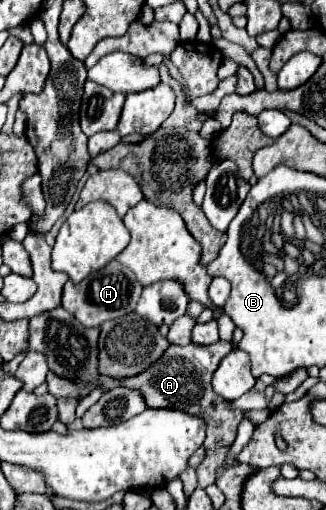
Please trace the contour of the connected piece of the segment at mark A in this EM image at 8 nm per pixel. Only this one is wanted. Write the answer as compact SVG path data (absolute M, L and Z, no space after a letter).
M218 341L212 345L198 345L198 343L188 343L184 347L180 345L170 345L170 349L160 357L160 361L156 365L152 365L152 369L146 369L144 373L140 373L138 377L128 377L128 379L112 379L106 375L100 375L100 379L92 385L102 385L104 391L112 389L114 385L126 385L132 389L140 389L146 405L148 407L166 407L166 409L182 409L186 413L194 413L200 417L206 417L208 429L206 429L206 443L202 449L198 449L198 453L194 453L190 457L190 467L198 467L208 449L214 447L222 447L222 445L232 445L236 439L236 429L238 423L244 415L248 415L252 419L254 425L260 425L262 421L266 421L266 417L270 415L270 411L262 409L262 411L242 411L242 409L232 409L230 403L220 397L218 393L214 393L212 389L212 373L216 371L218 363L232 351L232 343L230 341Z

